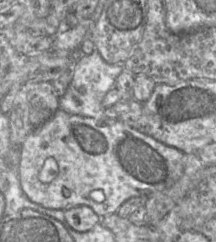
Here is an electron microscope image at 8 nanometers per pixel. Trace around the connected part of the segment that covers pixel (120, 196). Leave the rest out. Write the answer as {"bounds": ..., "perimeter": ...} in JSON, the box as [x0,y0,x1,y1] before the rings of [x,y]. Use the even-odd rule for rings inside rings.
{"bounds":[18,109,184,217],"perimeter":[[[58,109],[39,129],[28,135],[20,146],[20,153],[18,176],[21,188],[29,200],[45,208],[54,210],[67,210],[77,206],[87,206],[100,217],[117,213],[121,205],[131,197],[147,198],[155,192],[171,188],[181,178],[184,172],[184,153],[182,151],[157,141],[153,137],[128,126],[119,119],[105,118],[103,120],[96,120],[89,117],[72,115],[61,109]]]}

